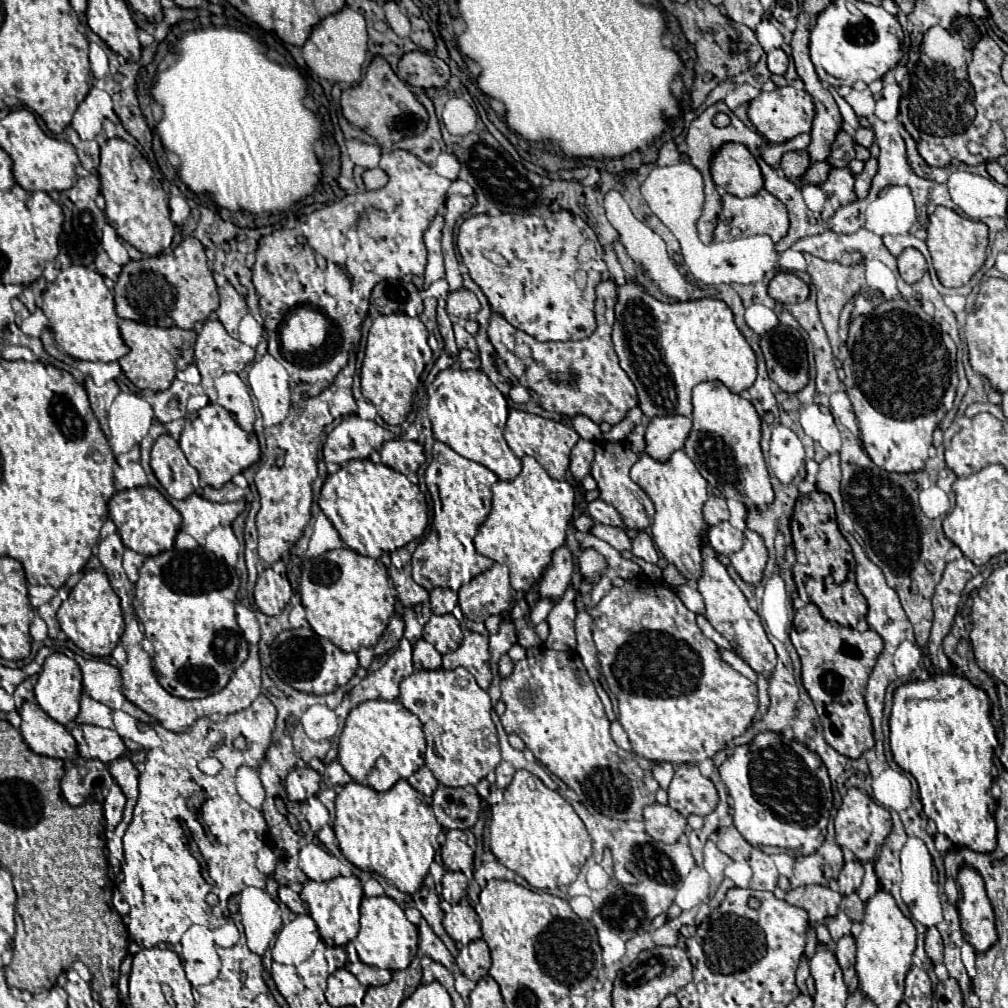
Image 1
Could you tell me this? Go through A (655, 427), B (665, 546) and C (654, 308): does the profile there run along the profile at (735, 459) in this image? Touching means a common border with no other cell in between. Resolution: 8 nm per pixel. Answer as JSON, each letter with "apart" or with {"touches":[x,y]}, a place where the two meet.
{"A":{"touches":[688,434]},"B":{"touches":[696,468]},"C":{"touches":[707,381]}}

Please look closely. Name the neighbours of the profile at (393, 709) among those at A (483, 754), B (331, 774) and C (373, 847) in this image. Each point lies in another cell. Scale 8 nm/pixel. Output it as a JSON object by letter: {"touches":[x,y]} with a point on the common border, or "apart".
{"A":{"touches":[416,717]},"B":{"touches":[344,770]},"C":{"touches":[376,789]}}

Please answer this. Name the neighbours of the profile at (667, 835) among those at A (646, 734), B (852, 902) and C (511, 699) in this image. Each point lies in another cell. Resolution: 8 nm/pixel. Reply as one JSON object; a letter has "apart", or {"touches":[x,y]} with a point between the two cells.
{"A":"apart","B":"apart","C":{"touches":[647,804]}}

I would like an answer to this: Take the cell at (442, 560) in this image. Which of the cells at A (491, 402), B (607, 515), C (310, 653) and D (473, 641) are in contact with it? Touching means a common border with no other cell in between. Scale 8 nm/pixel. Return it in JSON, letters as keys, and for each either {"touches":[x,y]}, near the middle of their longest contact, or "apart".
{"A":{"touches":[468,458]},"B":"apart","C":"apart","D":"apart"}

